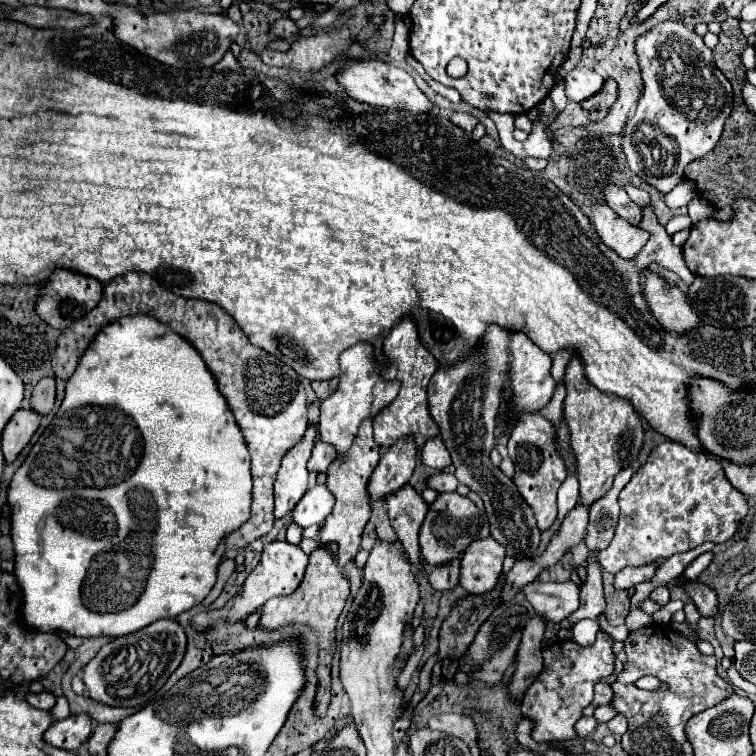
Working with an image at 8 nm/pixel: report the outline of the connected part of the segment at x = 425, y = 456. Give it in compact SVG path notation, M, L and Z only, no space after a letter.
M433 436L423 444L421 462L427 466L433 466L433 470L443 470L445 466L449 466L449 452L441 436Z

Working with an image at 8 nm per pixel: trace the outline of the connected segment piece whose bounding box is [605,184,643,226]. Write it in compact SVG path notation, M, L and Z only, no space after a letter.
M609 184L607 186L607 192L605 192L605 200L609 202L609 206L625 220L629 220L633 226L639 226L641 220L643 220L643 212L641 208L627 196L627 192L615 184Z

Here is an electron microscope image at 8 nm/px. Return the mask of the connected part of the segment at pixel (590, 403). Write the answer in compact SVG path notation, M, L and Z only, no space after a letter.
M573 356L567 364L567 372L563 376L567 386L567 398L563 404L565 420L571 430L571 446L577 456L577 478L581 486L581 502L593 504L603 498L605 492L613 486L613 478L619 470L633 464L639 454L643 442L643 418L633 408L633 404L615 394L601 392L595 388L585 372L579 356Z

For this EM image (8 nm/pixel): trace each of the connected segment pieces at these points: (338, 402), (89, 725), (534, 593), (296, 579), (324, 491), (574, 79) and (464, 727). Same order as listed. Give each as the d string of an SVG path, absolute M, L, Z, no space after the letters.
M355 344L347 348L341 358L341 382L335 394L331 394L323 404L321 404L321 416L319 416L319 436L323 442L329 442L337 448L337 454L343 456L347 448L351 448L359 424L367 416L375 416L395 400L399 392L399 380L385 380L381 376L379 362L375 360L375 348L373 344Z
M75 714L65 720L55 722L47 732L47 744L63 750L77 750L83 742L89 740L93 730L93 720L89 714Z
M531 582L521 590L535 612L551 622L561 622L571 616L579 602L579 586L573 582Z
M275 540L275 542L269 542L265 544L263 548L263 554L261 554L261 560L259 564L255 566L255 570L247 576L245 580L245 586L243 590L231 598L221 610L213 610L213 612L203 612L203 614L197 614L193 618L193 626L197 630L205 630L213 620L217 618L227 618L227 620L243 620L247 618L251 612L259 610L269 598L277 596L277 594L291 594L295 592L295 588L301 584L303 580L303 574L305 574L305 568L309 564L309 556L295 544L289 544L287 540Z
M317 484L305 492L305 496L299 500L299 504L293 510L293 522L307 528L313 524L321 524L335 504L335 496L329 492L325 484Z
M573 68L565 76L565 92L571 100L583 102L597 94L605 84L605 78L589 68Z
M441 714L437 720L429 720L431 730L445 732L449 736L457 736L467 746L475 746L479 742L479 732L471 716L459 716L459 714Z

